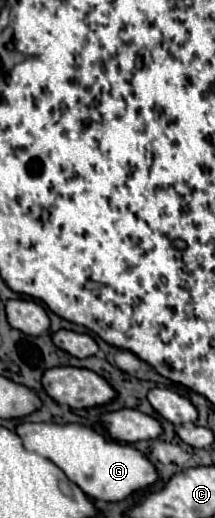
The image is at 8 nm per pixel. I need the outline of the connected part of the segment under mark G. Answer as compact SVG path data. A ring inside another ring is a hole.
M24 422L16 428L26 450L54 462L64 474L74 480L82 492L92 500L122 502L132 492L146 490L158 482L156 466L134 446L114 442L90 426L82 424L48 424L48 422Z

